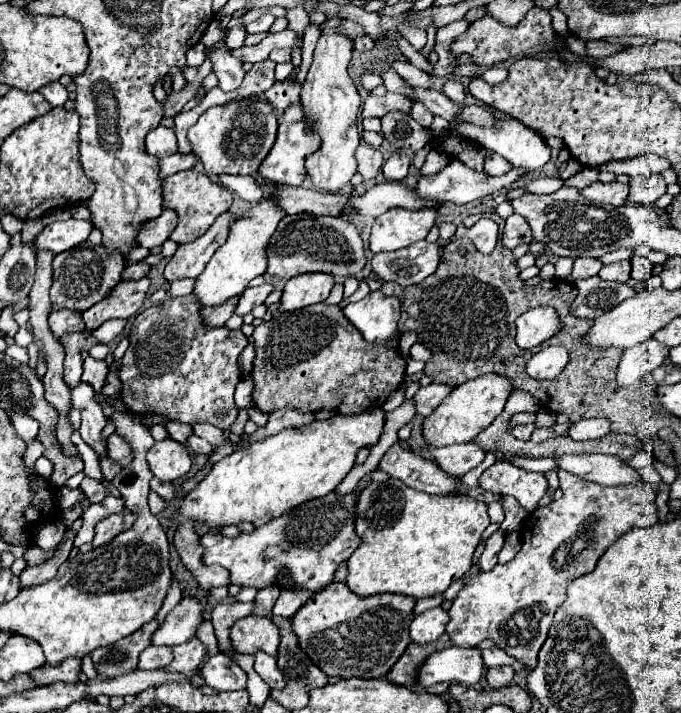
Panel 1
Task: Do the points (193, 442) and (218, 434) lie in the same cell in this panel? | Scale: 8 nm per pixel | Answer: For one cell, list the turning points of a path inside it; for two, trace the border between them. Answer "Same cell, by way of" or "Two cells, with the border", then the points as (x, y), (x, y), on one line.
Two cells, with the border (194, 433), (194, 435), (197, 435), (198, 437), (201, 437), (202, 439), (208, 441), (208, 443), (210, 443), (210, 445), (213, 447), (213, 449)

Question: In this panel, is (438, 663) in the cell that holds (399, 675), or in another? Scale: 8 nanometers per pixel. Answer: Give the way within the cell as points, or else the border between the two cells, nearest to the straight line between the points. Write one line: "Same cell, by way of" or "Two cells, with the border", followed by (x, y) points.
Two cells, with the border (420, 689), (418, 677), (424, 661), (430, 655), (436, 653), (436, 651), (447, 649)

